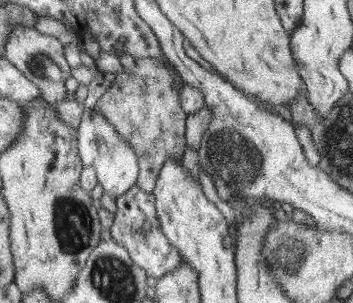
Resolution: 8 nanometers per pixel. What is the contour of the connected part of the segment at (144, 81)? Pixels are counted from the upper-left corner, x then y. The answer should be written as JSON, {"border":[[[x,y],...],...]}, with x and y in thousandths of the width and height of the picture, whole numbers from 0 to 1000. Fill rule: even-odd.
{"border":[[[365,175],[337,182],[334,191],[348,211],[348,238],[329,241],[331,254],[317,281],[278,330],[275,363],[377,482],[394,525],[394,594],[385,614],[411,634],[428,634],[442,620],[467,535],[476,535],[479,521],[501,535],[516,528],[530,475],[530,370],[510,343],[521,261],[496,231],[467,221],[456,195],[394,195]],[[320,304],[337,310],[343,343],[320,343]],[[326,383],[354,383],[354,396],[326,396]]]}

